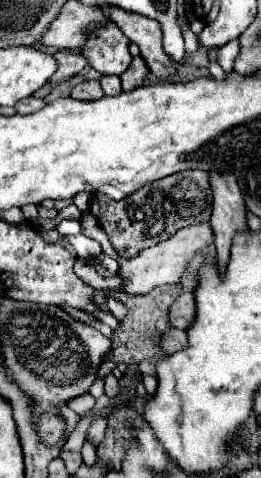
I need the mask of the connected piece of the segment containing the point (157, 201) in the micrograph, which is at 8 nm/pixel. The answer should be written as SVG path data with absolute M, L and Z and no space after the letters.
M184 170L158 182L144 184L144 188L132 196L126 196L124 200L108 200L108 196L94 194L90 200L90 212L106 230L118 256L132 258L140 250L156 246L158 242L170 238L180 228L208 222L212 212L212 190L206 172Z

